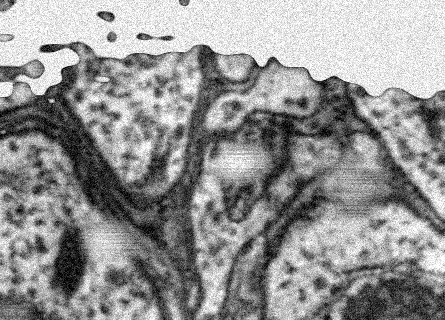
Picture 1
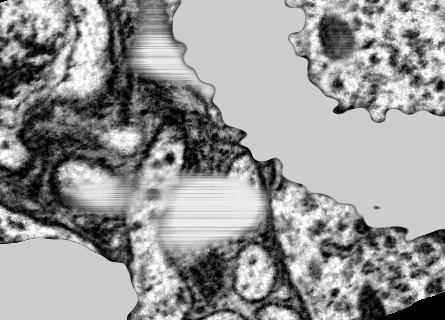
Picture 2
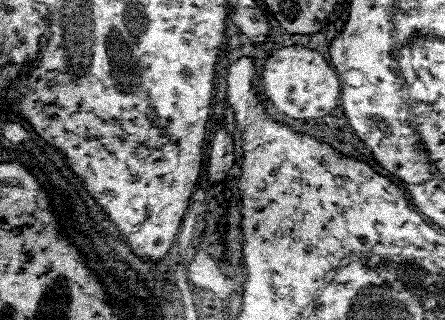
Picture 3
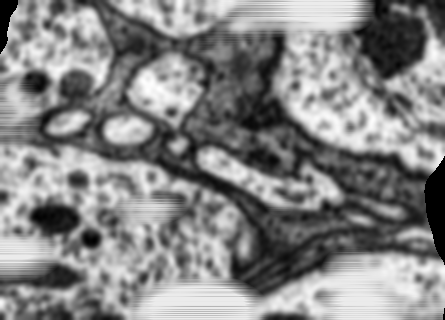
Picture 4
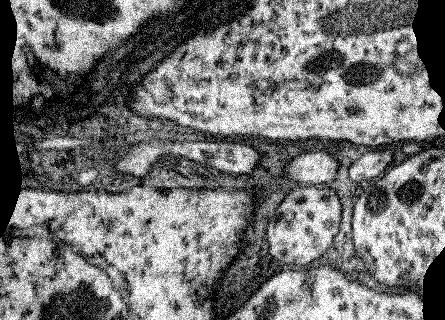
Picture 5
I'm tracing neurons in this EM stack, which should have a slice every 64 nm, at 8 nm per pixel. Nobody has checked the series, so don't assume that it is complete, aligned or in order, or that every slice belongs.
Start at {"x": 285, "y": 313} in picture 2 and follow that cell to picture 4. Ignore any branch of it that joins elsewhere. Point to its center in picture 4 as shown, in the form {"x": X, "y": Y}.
{"x": 64, "y": 125}

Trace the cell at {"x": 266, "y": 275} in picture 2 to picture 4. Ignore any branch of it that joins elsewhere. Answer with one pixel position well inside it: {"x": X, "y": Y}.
{"x": 128, "y": 130}

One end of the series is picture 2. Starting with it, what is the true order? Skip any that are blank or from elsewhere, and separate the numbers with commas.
2, 1, 4, 5, 3

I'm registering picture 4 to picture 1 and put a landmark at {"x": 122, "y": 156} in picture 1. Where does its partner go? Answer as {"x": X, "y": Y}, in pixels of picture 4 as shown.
{"x": 198, "y": 263}

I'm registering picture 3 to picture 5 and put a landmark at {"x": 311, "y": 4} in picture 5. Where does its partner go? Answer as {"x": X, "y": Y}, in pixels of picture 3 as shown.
{"x": 55, "y": 68}

